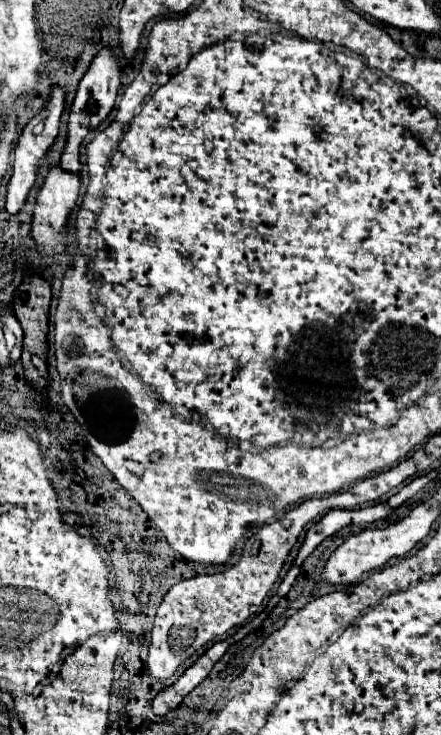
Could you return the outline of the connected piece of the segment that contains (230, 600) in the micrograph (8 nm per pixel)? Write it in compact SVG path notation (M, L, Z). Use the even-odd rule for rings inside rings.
M407 458L399 466L377 474L375 478L367 478L359 482L353 490L339 492L333 496L325 498L309 498L297 508L289 510L283 514L283 518L275 520L273 524L267 524L259 530L259 552L253 556L253 562L243 562L239 560L235 566L231 566L225 572L211 574L211 576L193 576L189 580L183 580L175 584L163 598L157 614L155 614L155 624L153 624L153 638L149 646L149 656L147 656L147 672L157 678L157 680L167 680L169 676L175 674L179 664L185 662L185 658L191 658L197 650L201 650L205 644L209 644L215 636L211 632L229 632L233 626L243 624L263 602L263 598L269 594L273 588L279 570L295 546L299 534L305 530L309 522L313 522L319 514L329 512L331 508L349 508L357 504L365 504L369 500L381 498L385 492L391 488L399 486L401 482L409 480L421 472L417 468L417 462L413 458Z

